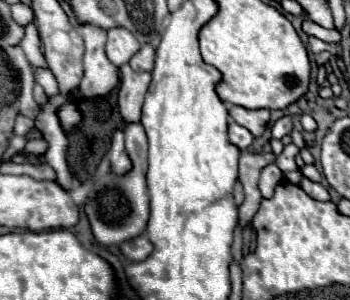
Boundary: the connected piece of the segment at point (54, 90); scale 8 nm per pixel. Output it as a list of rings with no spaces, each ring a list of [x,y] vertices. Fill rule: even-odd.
[[[35,69],[35,81],[42,86],[48,97],[59,94],[57,81],[49,69]]]

